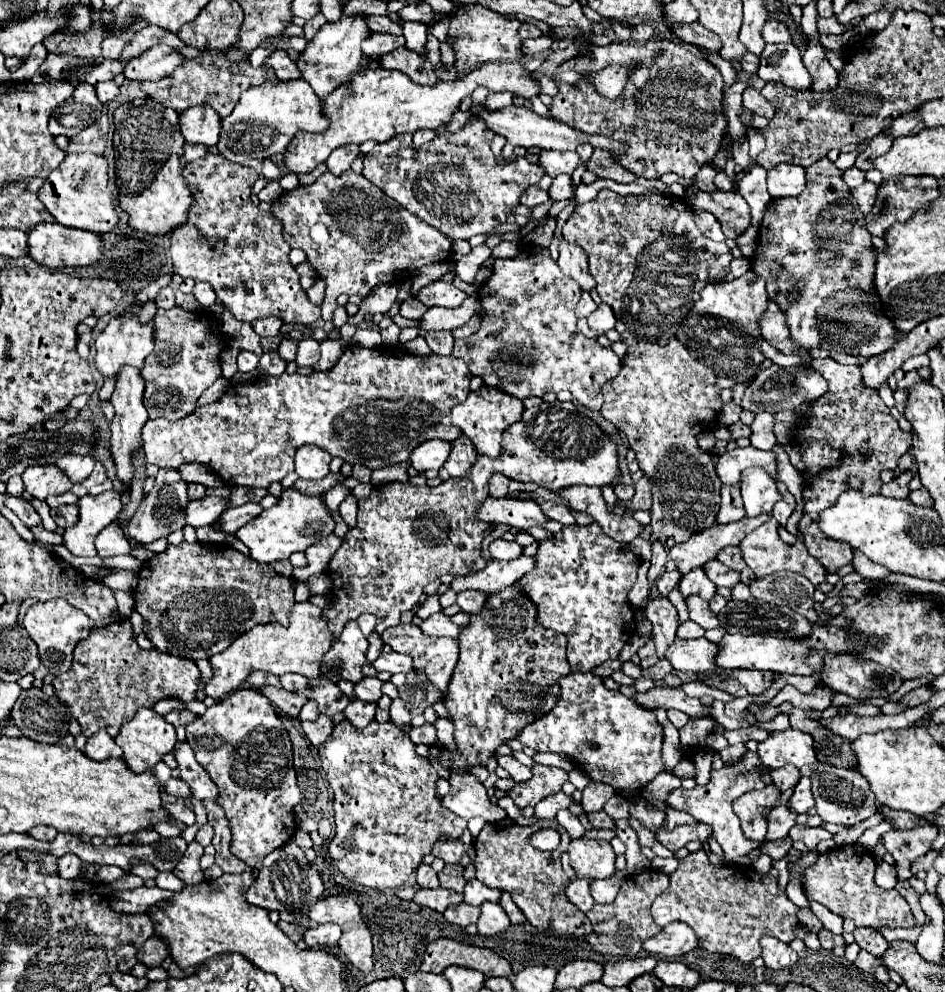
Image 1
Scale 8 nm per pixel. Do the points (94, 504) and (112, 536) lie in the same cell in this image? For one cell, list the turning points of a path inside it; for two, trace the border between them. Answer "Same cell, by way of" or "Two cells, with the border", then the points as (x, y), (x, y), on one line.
Two cells, with the border (97, 554), (95, 540), (97, 539), (98, 533), (101, 533), (106, 527), (109, 527), (113, 522), (115, 522)

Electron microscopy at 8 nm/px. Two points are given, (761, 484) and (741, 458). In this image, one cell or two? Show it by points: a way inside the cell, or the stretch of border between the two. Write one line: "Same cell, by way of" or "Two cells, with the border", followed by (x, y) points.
Two cells, with the border (738, 485), (741, 482), (743, 470), (755, 466), (763, 467), (767, 474), (773, 475), (773, 478), (777, 480)

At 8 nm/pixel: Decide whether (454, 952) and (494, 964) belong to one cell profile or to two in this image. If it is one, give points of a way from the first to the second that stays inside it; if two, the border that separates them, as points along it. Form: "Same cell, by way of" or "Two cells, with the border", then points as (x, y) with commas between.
Same cell, by way of (473, 963)

